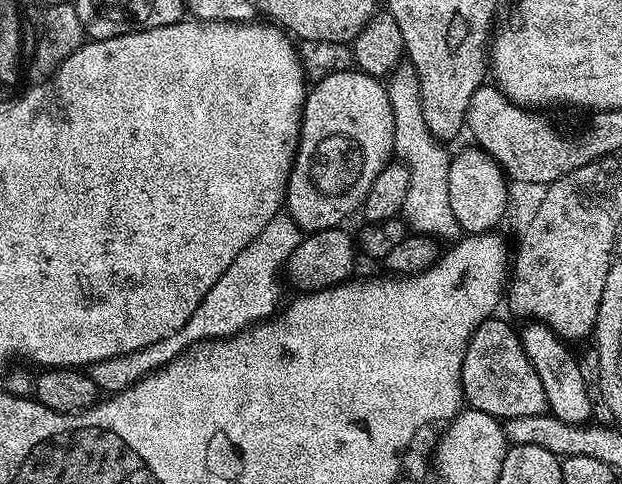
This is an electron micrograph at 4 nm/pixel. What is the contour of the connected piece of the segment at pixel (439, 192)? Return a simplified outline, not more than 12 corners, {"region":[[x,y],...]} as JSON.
{"region":[[418,73],[387,76],[395,158],[410,173],[403,218],[455,240],[450,151],[426,129]]}

